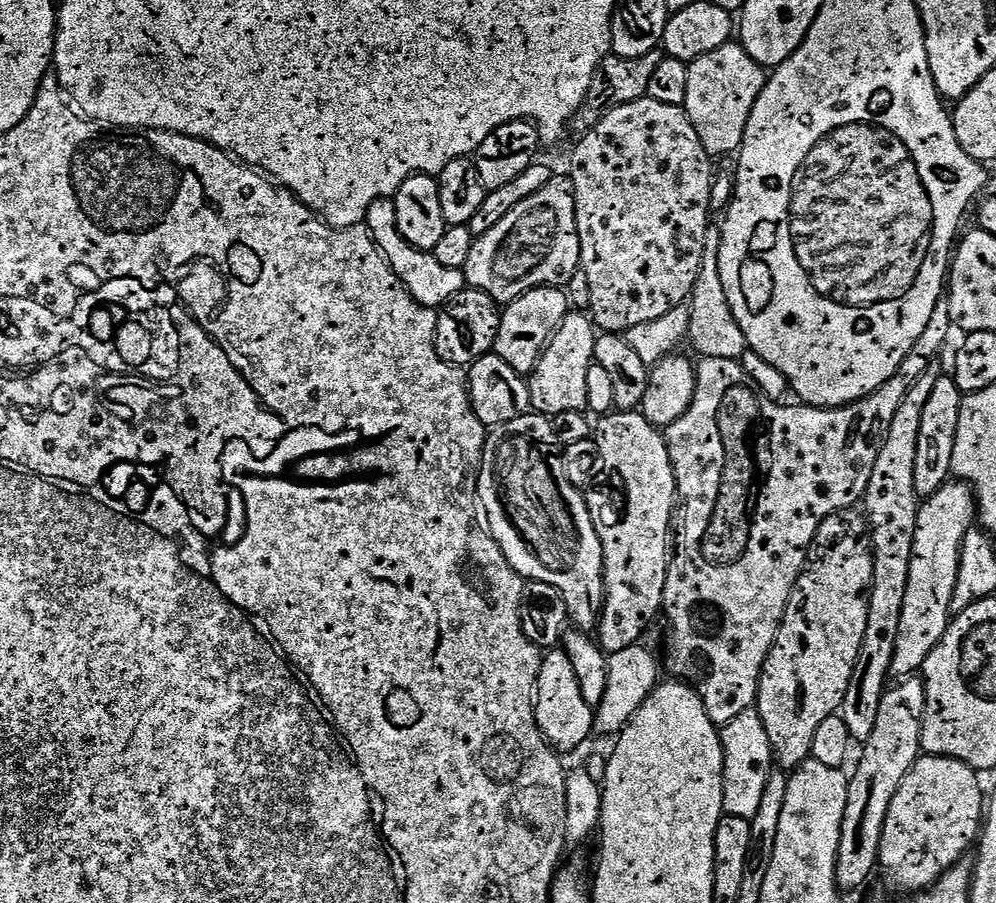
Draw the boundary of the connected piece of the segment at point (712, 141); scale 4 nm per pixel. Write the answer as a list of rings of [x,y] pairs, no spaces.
[[[739,42],[723,44],[718,50],[691,61],[688,69],[690,70],[690,86],[686,90],[686,102],[682,107],[687,112],[694,130],[698,130],[698,138],[702,146],[716,158],[726,155],[727,152],[739,153],[744,142],[744,131],[748,125],[748,119],[766,83],[765,69],[760,67],[760,64]]]

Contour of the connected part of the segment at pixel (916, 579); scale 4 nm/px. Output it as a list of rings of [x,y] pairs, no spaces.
[[[949,482],[940,487],[920,505],[914,550],[910,562],[910,578],[906,590],[906,602],[902,610],[902,622],[891,675],[912,678],[923,669],[926,658],[944,636],[950,623],[952,595],[956,589],[956,575],[960,573],[960,549],[964,536],[974,524],[974,500],[969,485]]]

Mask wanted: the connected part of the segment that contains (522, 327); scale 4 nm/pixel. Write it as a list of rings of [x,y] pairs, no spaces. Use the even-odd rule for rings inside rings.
[[[556,286],[536,288],[507,305],[506,311],[501,315],[494,352],[510,366],[514,366],[516,372],[531,374],[536,371],[536,364],[544,355],[549,340],[556,335],[556,330],[564,323],[565,316],[569,315],[568,296],[560,291],[564,290]]]

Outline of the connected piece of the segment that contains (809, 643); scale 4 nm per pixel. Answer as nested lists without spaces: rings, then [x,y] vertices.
[[[863,511],[835,512],[822,522],[810,559],[788,600],[784,620],[776,629],[776,641],[764,663],[764,673],[760,675],[758,711],[781,769],[795,770],[809,759],[818,726],[841,711],[858,654],[862,650],[862,638],[866,638],[868,595],[875,565],[872,533]]]

